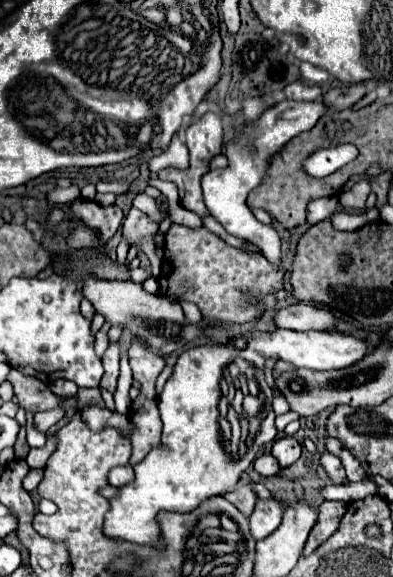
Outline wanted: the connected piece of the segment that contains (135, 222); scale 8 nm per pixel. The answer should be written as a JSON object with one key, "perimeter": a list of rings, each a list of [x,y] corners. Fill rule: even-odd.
{"perimeter":[[[130,210],[128,216],[122,222],[122,238],[130,246],[140,246],[140,250],[150,260],[152,277],[143,284],[143,288],[151,294],[157,294],[159,291],[159,283],[157,281],[162,273],[163,264],[163,260],[155,255],[154,234],[156,232],[158,232],[158,224],[150,222],[148,216],[144,212],[140,212],[140,210]]]}

